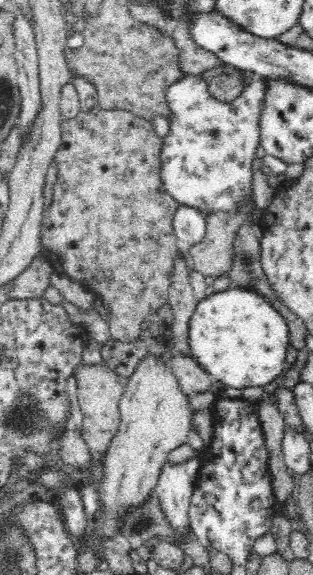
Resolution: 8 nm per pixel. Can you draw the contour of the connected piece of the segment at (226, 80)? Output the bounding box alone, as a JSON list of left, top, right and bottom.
[200,63,248,103]

